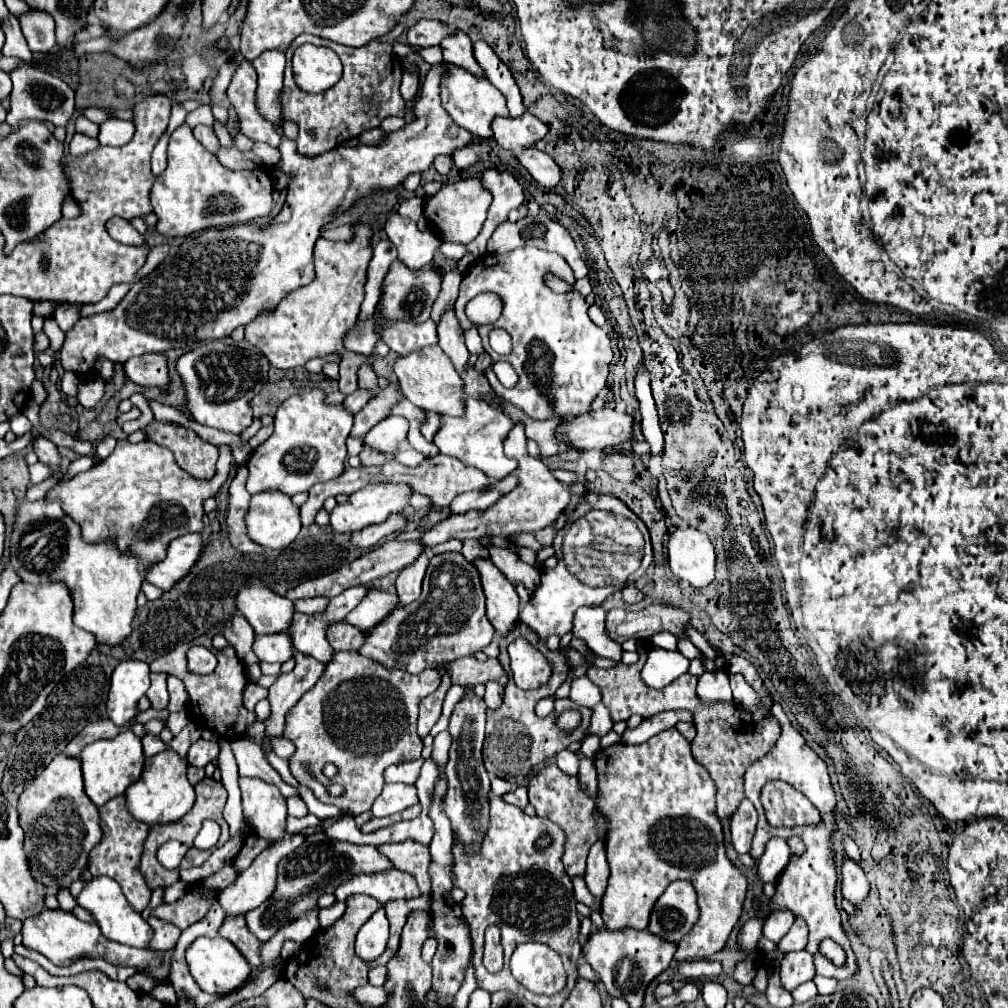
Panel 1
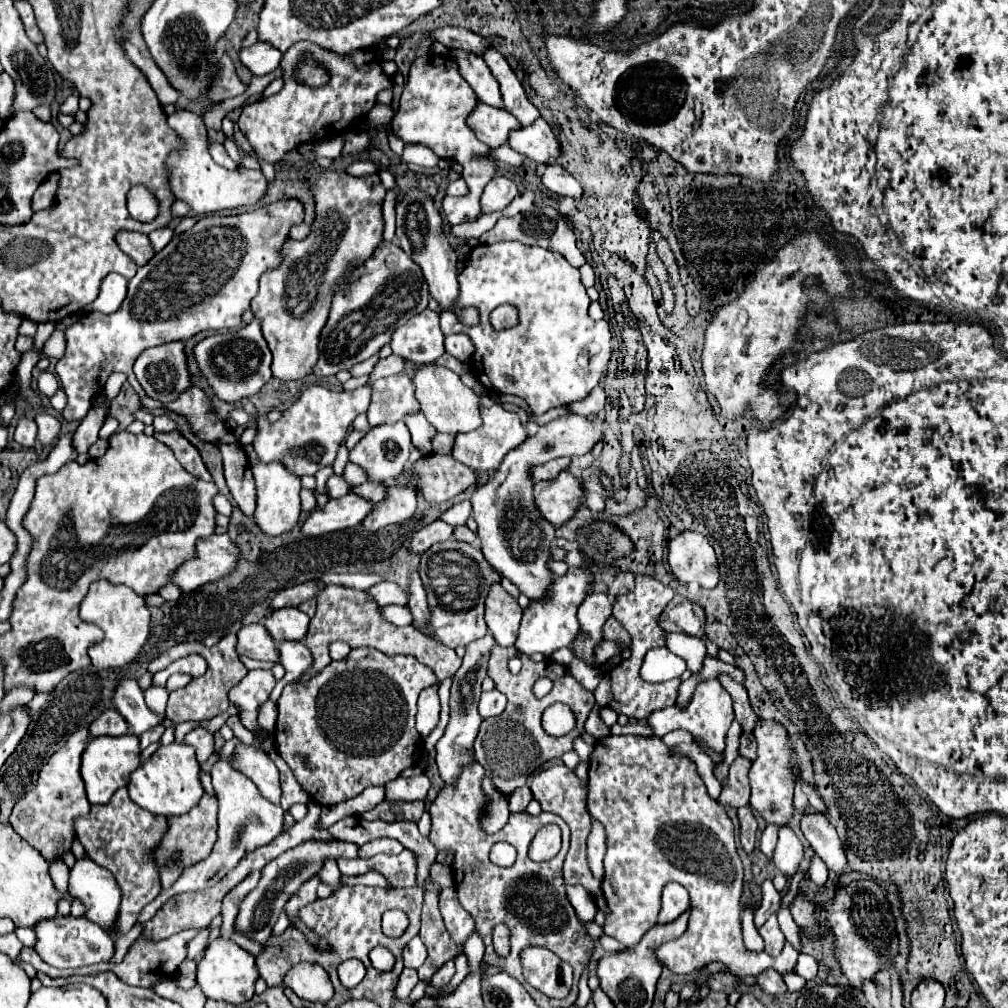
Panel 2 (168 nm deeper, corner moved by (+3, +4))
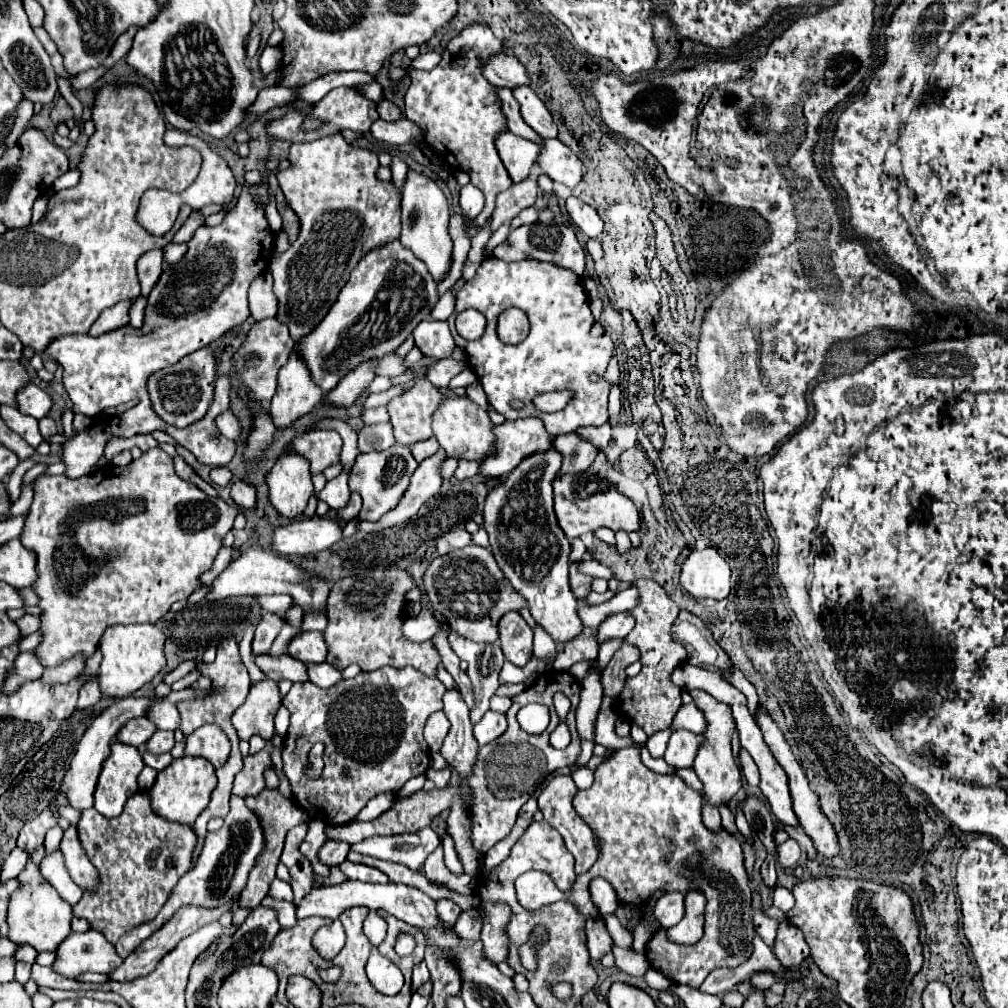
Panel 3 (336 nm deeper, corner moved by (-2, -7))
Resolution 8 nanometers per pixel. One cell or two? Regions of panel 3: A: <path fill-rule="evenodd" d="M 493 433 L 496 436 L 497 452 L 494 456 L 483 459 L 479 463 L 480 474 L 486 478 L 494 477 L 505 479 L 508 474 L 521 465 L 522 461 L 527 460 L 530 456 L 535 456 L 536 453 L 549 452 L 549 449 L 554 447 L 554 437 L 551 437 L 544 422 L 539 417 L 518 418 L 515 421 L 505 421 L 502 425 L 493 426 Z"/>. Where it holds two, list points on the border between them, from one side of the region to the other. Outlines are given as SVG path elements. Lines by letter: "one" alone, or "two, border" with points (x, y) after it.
A: one

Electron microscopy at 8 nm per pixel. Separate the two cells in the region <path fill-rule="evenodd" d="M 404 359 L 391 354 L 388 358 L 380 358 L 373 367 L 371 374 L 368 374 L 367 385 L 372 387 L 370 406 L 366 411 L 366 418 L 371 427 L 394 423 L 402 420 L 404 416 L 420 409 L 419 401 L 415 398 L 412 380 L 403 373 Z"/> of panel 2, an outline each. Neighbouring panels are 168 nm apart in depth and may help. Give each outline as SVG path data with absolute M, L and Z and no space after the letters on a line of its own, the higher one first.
M391 354L388 358L380 358L373 367L371 374L368 374L367 385L373 387L374 382L379 378L393 376L404 371L404 359L397 355Z
M404 373L394 374L374 382L366 418L374 427L398 422L419 409L411 378Z

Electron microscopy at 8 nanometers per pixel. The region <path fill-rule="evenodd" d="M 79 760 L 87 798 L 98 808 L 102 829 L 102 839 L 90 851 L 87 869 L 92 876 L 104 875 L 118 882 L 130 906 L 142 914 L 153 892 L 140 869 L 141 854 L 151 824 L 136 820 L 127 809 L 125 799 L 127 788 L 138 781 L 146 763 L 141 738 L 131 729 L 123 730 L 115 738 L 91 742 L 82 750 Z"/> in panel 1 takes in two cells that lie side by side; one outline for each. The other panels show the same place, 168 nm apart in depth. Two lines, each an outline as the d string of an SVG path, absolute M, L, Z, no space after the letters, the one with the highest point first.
M131 729L123 730L115 738L91 742L82 750L79 760L87 798L97 808L106 805L114 797L125 795L127 788L140 778L146 763L141 738L135 736Z
M125 795L117 796L106 802L106 805L98 808L102 839L97 846L90 851L88 871L92 876L106 876L118 882L122 892L132 908L140 914L146 910L152 896L152 890L140 869L143 846L150 832L151 824L136 820L126 806Z

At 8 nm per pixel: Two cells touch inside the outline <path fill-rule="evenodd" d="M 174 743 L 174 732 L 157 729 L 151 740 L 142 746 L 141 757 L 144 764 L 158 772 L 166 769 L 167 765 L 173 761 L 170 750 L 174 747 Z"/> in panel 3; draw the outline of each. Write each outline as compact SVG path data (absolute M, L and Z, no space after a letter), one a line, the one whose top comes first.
M157 729L151 740L142 746L142 751L148 751L155 754L169 753L174 747L175 739L174 732Z
M142 751L141 757L143 758L145 765L148 765L148 767L151 767L152 769L156 769L158 772L166 769L167 765L173 761L170 752L164 754L155 754L148 751Z

